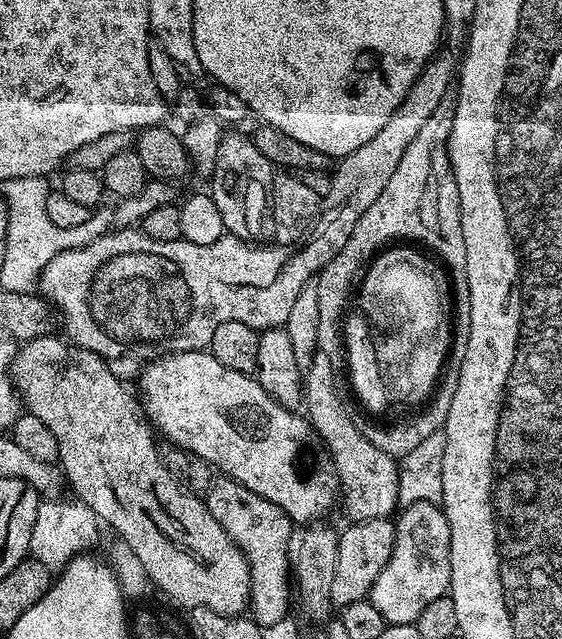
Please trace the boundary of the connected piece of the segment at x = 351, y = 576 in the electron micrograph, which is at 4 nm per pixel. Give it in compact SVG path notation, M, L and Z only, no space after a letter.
M373 518L372 520L356 520L346 525L347 529L339 532L337 546L337 571L333 573L331 602L336 609L343 609L358 600L370 597L373 582L377 582L377 574L389 562L389 554L393 554L395 541L395 520Z

